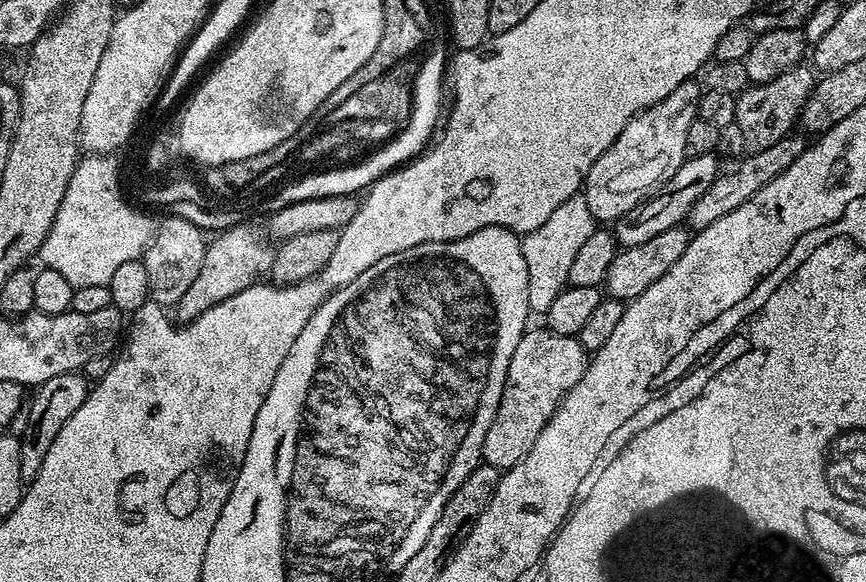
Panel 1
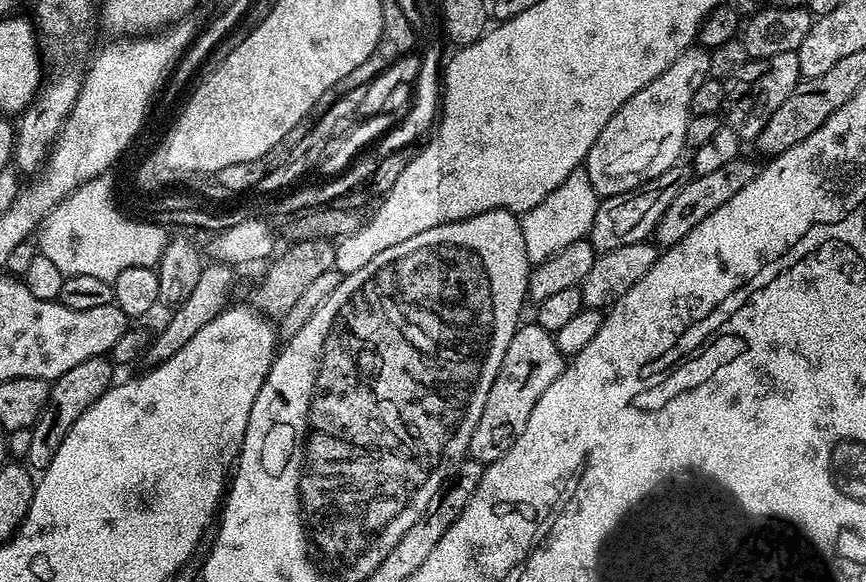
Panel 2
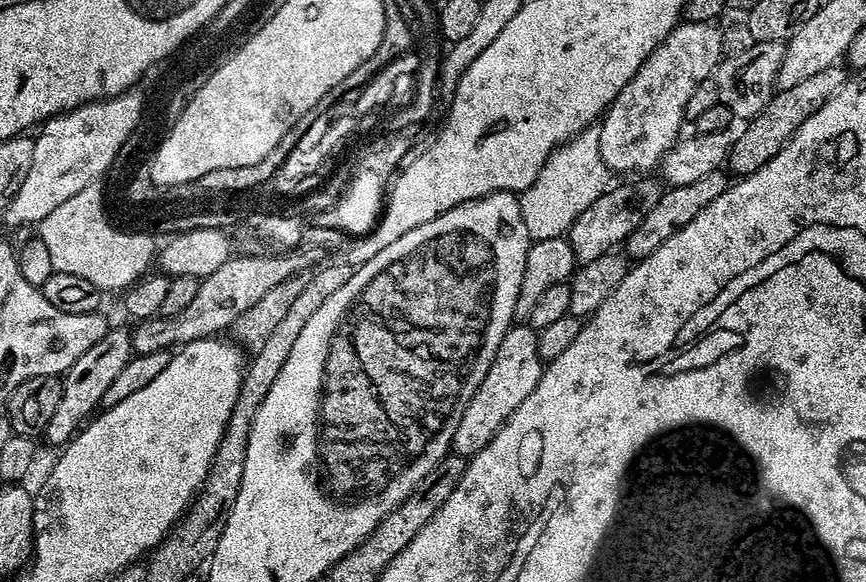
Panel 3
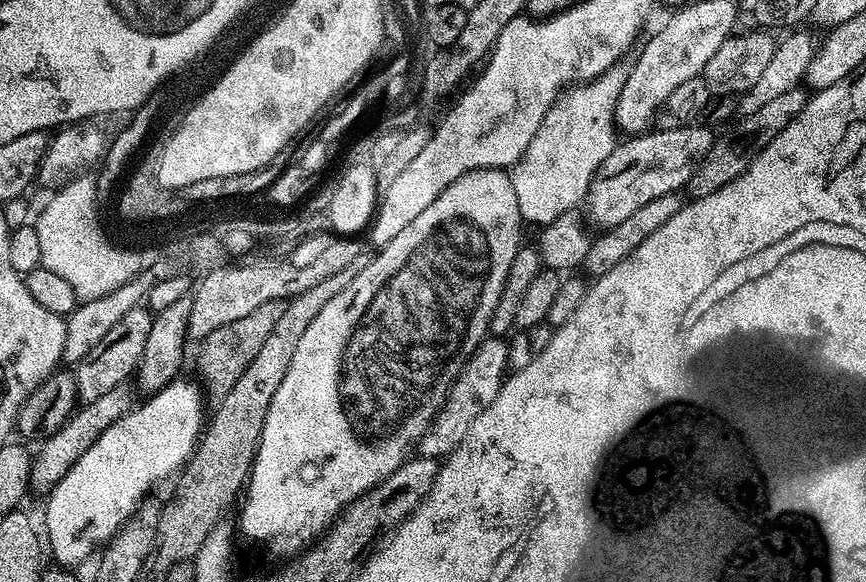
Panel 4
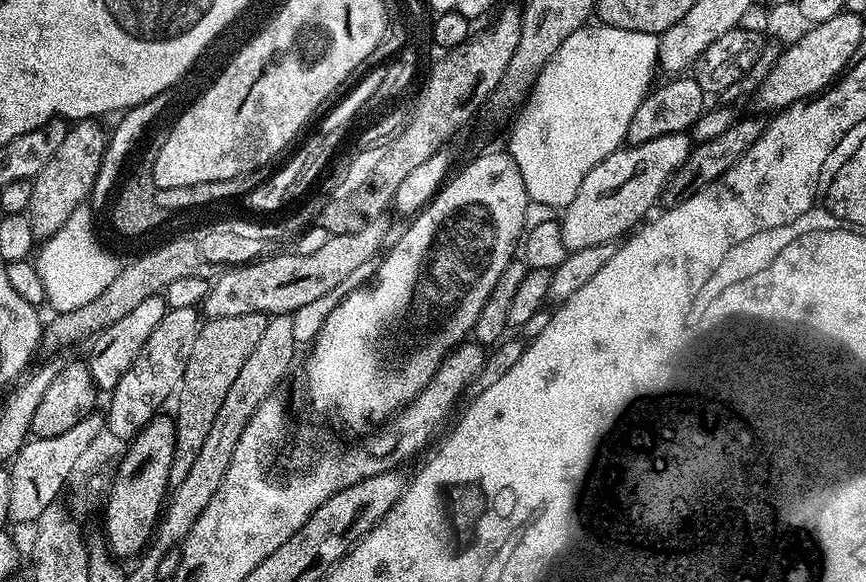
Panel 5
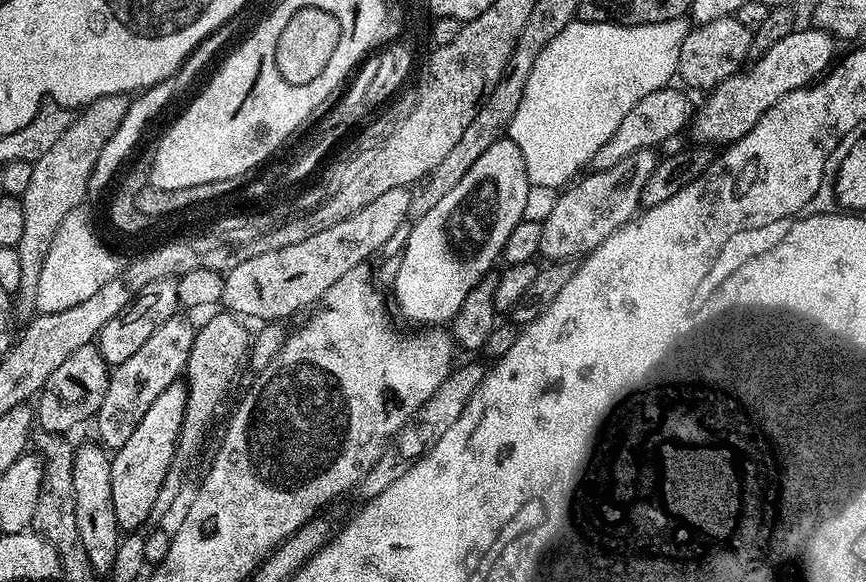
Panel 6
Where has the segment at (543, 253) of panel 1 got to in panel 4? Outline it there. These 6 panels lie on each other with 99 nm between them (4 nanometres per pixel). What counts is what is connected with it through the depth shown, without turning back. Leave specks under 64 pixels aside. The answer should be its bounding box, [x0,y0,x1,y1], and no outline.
[514,63,628,226]

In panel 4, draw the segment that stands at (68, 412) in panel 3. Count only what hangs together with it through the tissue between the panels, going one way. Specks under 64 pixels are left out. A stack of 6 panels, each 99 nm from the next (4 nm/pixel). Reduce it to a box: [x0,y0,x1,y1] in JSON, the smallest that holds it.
[75,306,153,404]

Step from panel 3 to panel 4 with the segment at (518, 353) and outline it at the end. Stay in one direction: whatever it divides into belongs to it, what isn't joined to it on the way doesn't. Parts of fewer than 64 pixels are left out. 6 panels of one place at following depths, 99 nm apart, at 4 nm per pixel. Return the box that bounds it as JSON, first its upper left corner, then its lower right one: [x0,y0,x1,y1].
[419,335,510,458]

